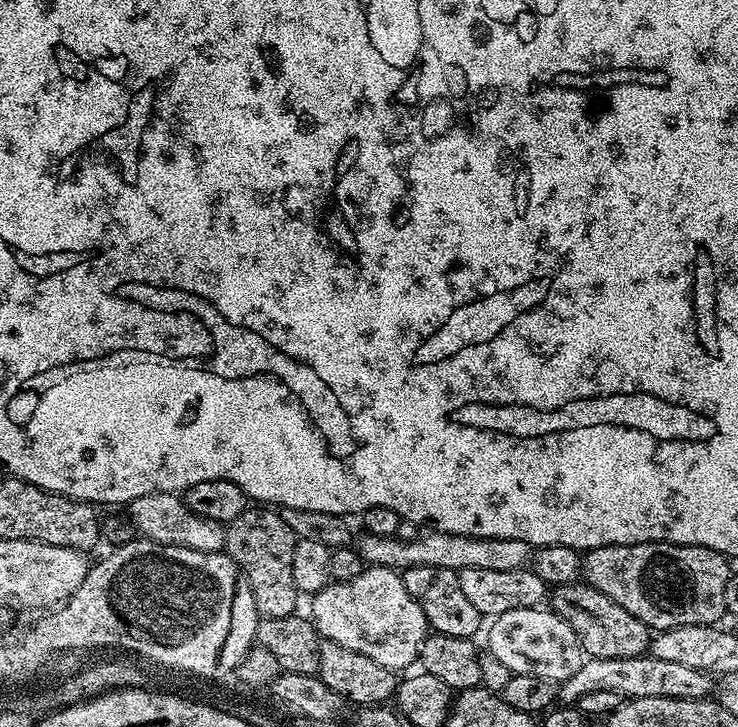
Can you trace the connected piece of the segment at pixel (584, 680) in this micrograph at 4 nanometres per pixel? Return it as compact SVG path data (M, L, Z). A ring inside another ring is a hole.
M645 654L642 656L635 656L634 658L598 658L593 660L591 658L585 659L582 666L578 666L578 670L574 670L574 674L570 674L570 678L566 678L561 681L558 688L558 698L559 701L566 706L576 706L579 705L580 699L586 694L594 694L597 690L610 690L614 694L618 694L622 698L627 698L633 700L634 698L694 698L695 700L702 700L711 697L714 692L714 680L709 673L703 672L702 670L693 670L690 666L681 666L678 662L665 662L662 658L654 658L650 654Z

